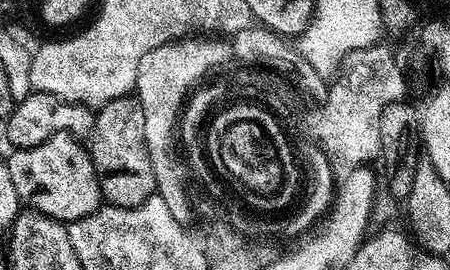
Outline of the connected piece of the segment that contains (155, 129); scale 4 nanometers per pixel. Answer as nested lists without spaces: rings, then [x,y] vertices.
[[[193,35],[188,39],[172,41],[163,47],[155,47],[143,59],[137,68],[137,87],[135,96],[140,101],[145,115],[145,135],[150,142],[165,145],[174,139],[175,117],[178,101],[188,85],[203,69],[226,58],[231,45],[225,39],[210,39],[205,35]]]

